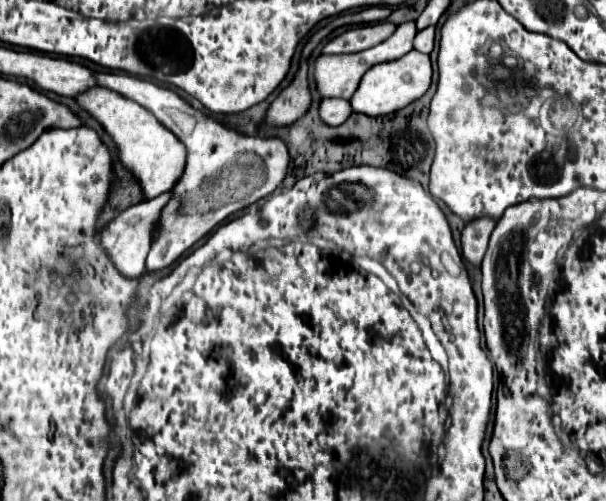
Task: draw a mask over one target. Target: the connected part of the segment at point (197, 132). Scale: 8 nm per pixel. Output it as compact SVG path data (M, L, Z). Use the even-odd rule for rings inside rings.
M96 74L96 80L100 86L120 92L122 96L132 98L140 106L148 108L166 128L170 128L170 132L178 136L178 140L184 142L188 150L186 172L182 180L174 186L172 190L174 196L168 202L168 206L162 210L162 216L158 220L156 236L150 254L146 258L148 272L168 268L188 248L192 248L198 240L202 240L214 226L218 226L230 214L244 210L254 202L270 196L282 184L288 170L290 154L280 138L238 136L238 132L230 132L230 128L222 128L222 124L218 124L214 118L192 108L184 98L180 98L170 88L158 86L154 82L136 76ZM246 152L254 152L262 160L262 168L254 170L254 184L244 184L244 192L238 192L242 190L242 184L236 184L236 180L252 180L252 176L242 174L242 168L236 168L236 164L240 164L242 154Z

